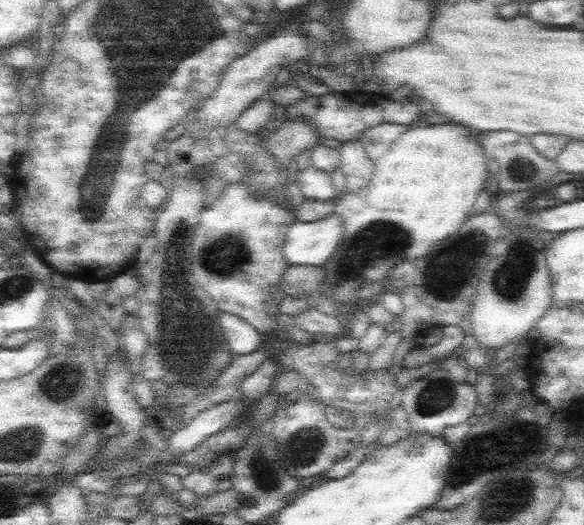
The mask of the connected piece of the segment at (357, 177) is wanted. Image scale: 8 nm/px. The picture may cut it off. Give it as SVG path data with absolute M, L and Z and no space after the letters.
M352 141L340 147L340 167L338 169L346 177L344 191L356 191L368 185L368 179L374 173L374 161L366 155L366 149L360 145L360 141Z

